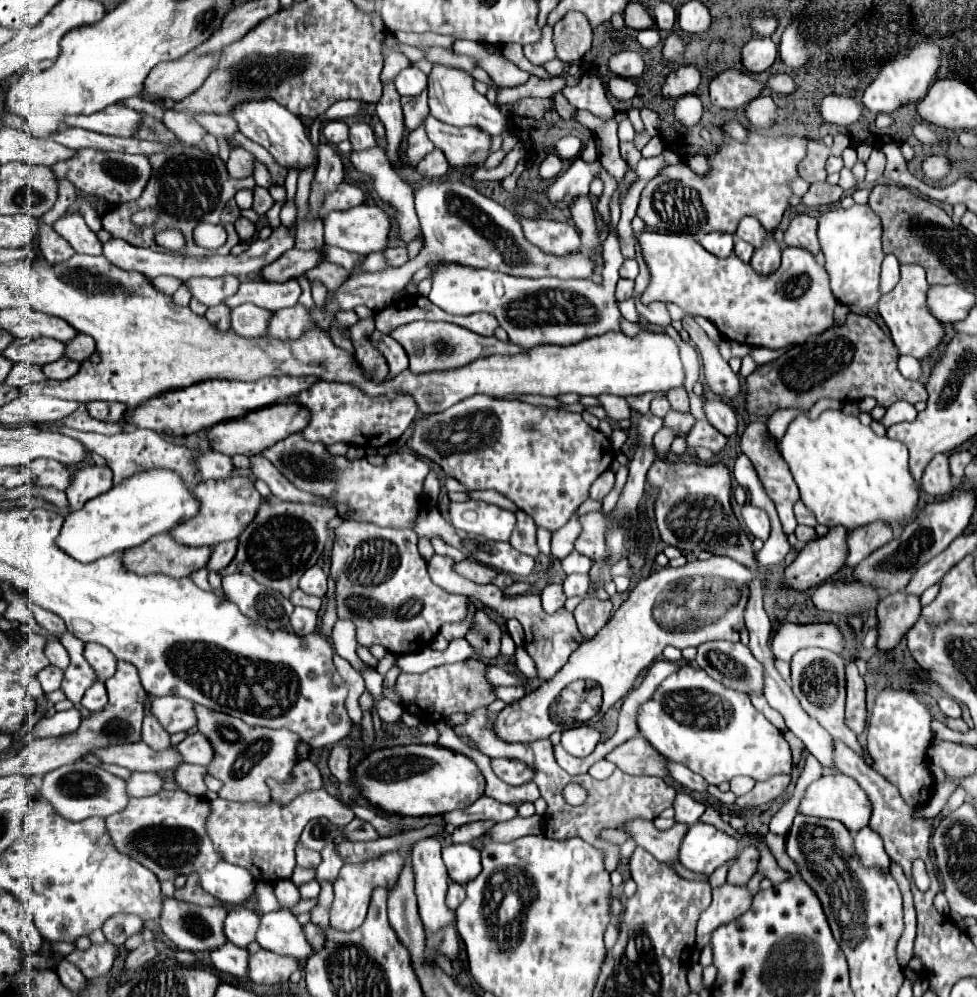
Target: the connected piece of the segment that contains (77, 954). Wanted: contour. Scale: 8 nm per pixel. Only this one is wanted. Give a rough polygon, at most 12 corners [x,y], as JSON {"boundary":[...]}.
{"boundary":[[112,943],[74,949],[64,959],[88,981],[110,973],[118,955]]}

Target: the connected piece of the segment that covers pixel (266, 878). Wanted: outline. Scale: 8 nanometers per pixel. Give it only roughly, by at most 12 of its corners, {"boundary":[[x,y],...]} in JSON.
{"boundary":[[322,788],[290,803],[214,799],[206,833],[258,883],[292,877],[312,817],[354,817]]}

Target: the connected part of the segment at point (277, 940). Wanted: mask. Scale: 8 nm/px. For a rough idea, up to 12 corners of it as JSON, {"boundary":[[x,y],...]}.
{"boundary":[[286,909],[260,917],[262,949],[306,959],[300,923]]}

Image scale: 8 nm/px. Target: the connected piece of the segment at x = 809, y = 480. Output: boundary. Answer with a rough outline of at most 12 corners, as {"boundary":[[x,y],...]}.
{"boundary":[[800,413],[780,453],[818,523],[898,523],[908,449],[858,417]]}

